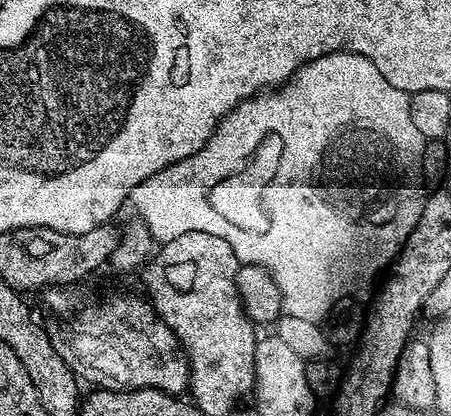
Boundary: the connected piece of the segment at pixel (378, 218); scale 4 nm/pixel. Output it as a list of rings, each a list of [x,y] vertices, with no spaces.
[[[347,52],[323,54],[310,60],[305,66],[300,66],[288,77],[287,82],[275,87],[271,92],[261,92],[253,98],[239,102],[216,125],[210,140],[201,150],[194,152],[194,156],[178,160],[138,184],[138,188],[132,190],[130,206],[136,209],[135,217],[143,222],[157,243],[174,240],[182,236],[182,232],[210,232],[210,236],[219,236],[221,240],[226,240],[226,244],[234,248],[234,256],[240,263],[249,262],[261,266],[271,274],[272,282],[280,296],[283,313],[311,322],[322,320],[335,302],[355,295],[355,290],[362,289],[371,280],[372,274],[379,275],[387,271],[400,253],[400,247],[418,224],[418,216],[422,212],[426,197],[425,191],[420,191],[420,161],[426,139],[422,132],[418,132],[411,119],[411,102],[410,95],[405,90],[394,88],[394,84],[390,84],[386,76],[382,76],[382,72],[378,72],[378,68],[374,68],[374,64],[366,60],[366,56]]]

